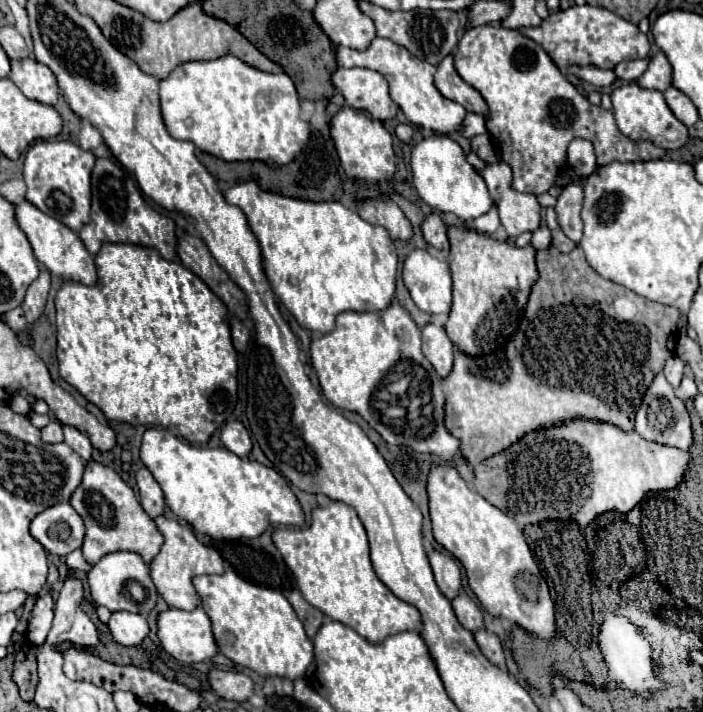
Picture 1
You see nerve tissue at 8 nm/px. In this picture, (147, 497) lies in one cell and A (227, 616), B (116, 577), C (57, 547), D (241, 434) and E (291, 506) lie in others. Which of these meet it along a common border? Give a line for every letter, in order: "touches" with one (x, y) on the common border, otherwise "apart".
A: apart
B: apart
C: apart
D: apart
E: touches (157, 483)

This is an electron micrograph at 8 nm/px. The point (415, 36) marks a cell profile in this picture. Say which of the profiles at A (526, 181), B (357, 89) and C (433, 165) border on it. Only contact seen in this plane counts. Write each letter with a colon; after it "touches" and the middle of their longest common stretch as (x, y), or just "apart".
A: touches (458, 41)
B: apart
C: apart

